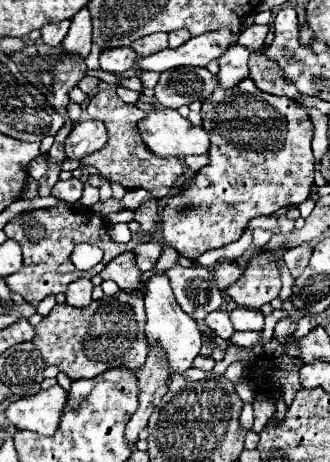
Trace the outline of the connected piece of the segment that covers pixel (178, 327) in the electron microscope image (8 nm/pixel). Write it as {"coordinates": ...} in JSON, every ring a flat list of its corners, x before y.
{"coordinates":[[162,245,162,253,154,265,154,269,158,271,156,275,152,275,148,281,146,281,146,291,144,291,144,303,146,303,146,315,148,315,148,321,146,321,146,339,148,343,152,341,158,341,164,349,166,349,166,357,168,357,168,365,170,365,170,371,178,371,178,373,184,373,184,369,188,369,194,361,194,357,200,353,200,347,202,347,202,333,198,331,198,325,196,321,186,315,180,305,176,305,176,299,174,299,174,293,170,289,170,281,168,281,168,269,172,269,174,265,178,265,178,259,180,259,180,253,170,247,170,245]]}

